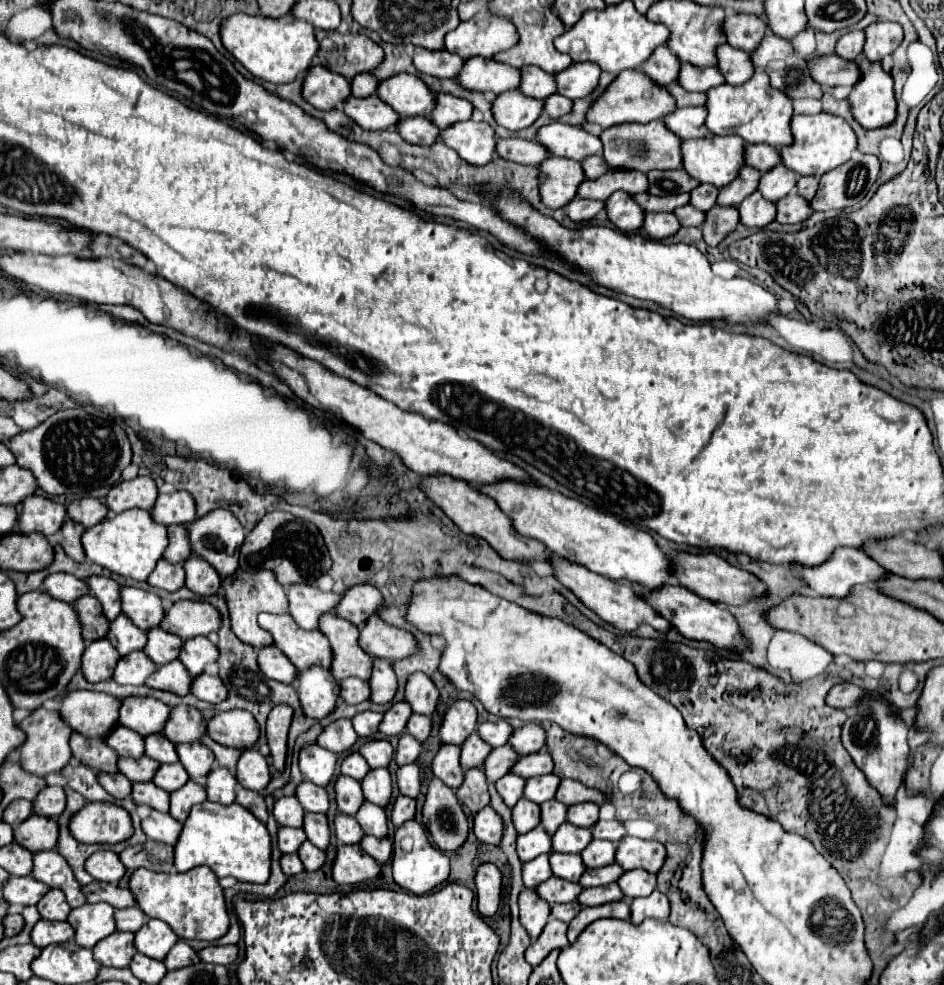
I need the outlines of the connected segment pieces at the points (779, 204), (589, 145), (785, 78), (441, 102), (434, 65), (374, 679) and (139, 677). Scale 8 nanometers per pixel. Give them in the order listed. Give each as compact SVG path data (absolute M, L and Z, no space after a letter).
M796 191L776 201L776 221L778 223L800 223L808 217L812 209L808 209L808 201L798 197Z
M550 123L538 129L536 133L540 145L544 145L556 157L568 157L574 161L582 161L582 157L590 157L600 153L600 139L578 125Z
M766 31L766 37L750 57L756 69L768 73L772 87L786 93L790 99L822 97L822 87L808 75L806 61L796 57L792 45L786 39L776 37L772 31Z
M436 93L434 95L434 109L430 113L430 121L442 129L444 125L452 125L456 121L466 121L472 117L474 107L460 97L448 95L448 93Z
M424 47L414 49L412 61L414 61L416 69L420 69L422 73L428 73L428 75L434 75L434 77L440 77L440 79L444 79L444 77L454 79L456 73L460 71L460 65L464 63L460 57L448 53L446 49L430 51L430 49L424 49Z
M372 657L372 675L368 679L368 685L370 685L370 701L374 703L392 701L396 693L396 675L386 659Z
M132 651L130 655L120 657L112 679L118 685L144 685L146 677L154 669L156 669L156 665L146 657L144 651Z

